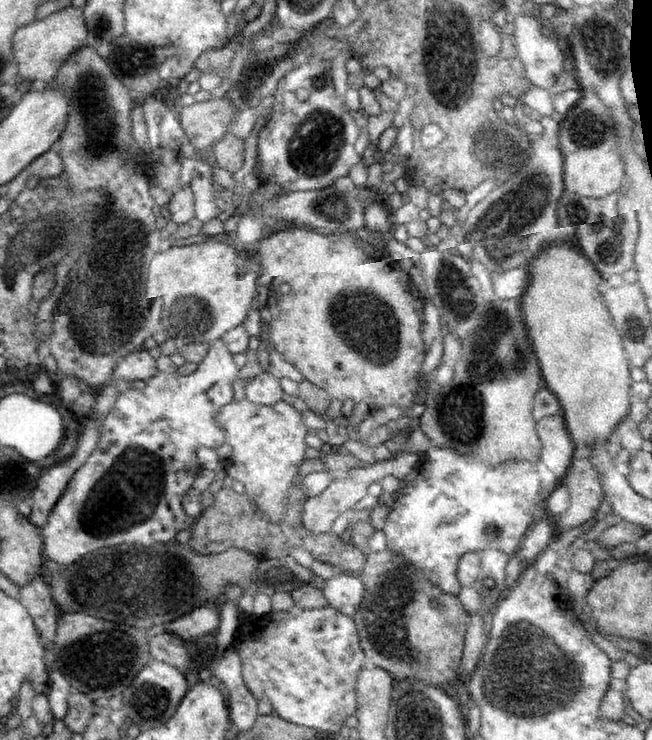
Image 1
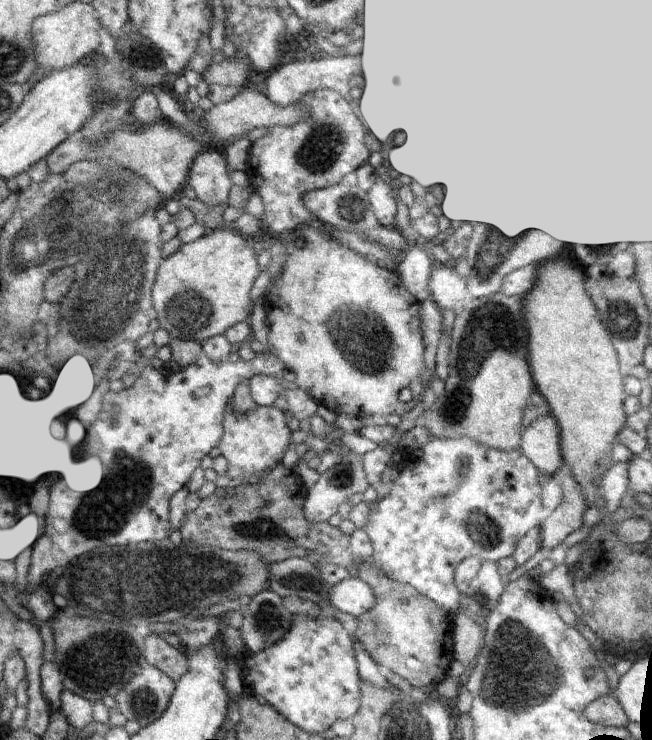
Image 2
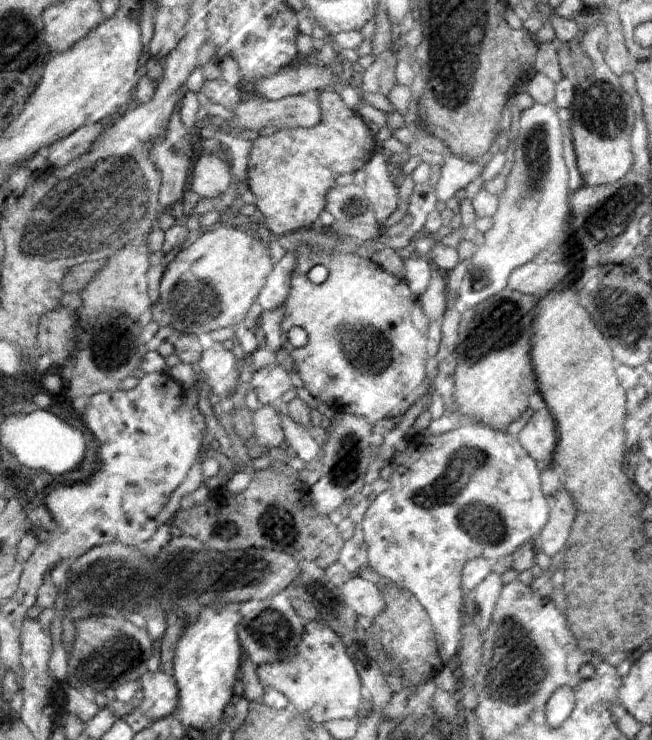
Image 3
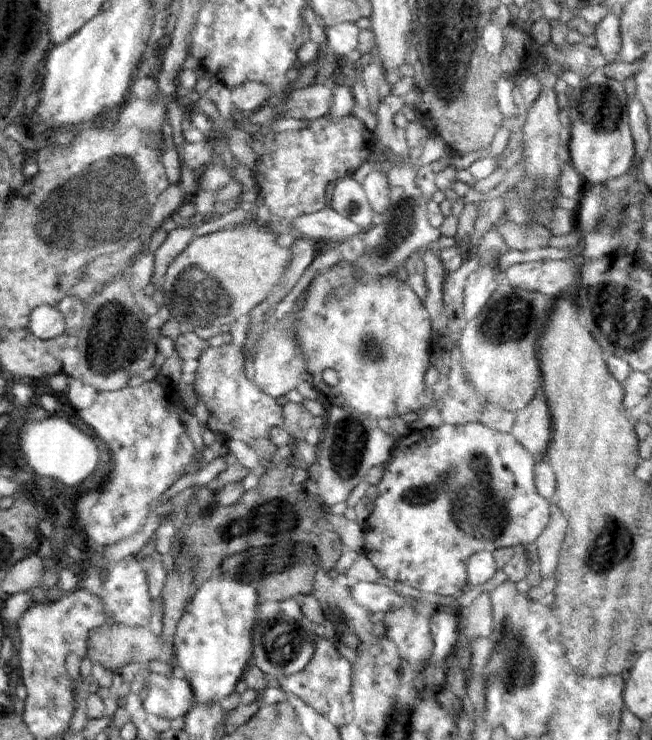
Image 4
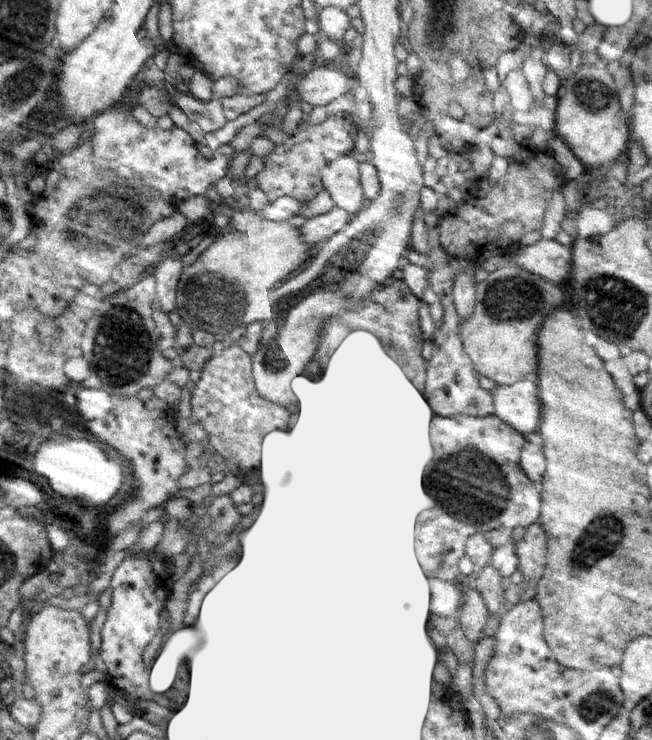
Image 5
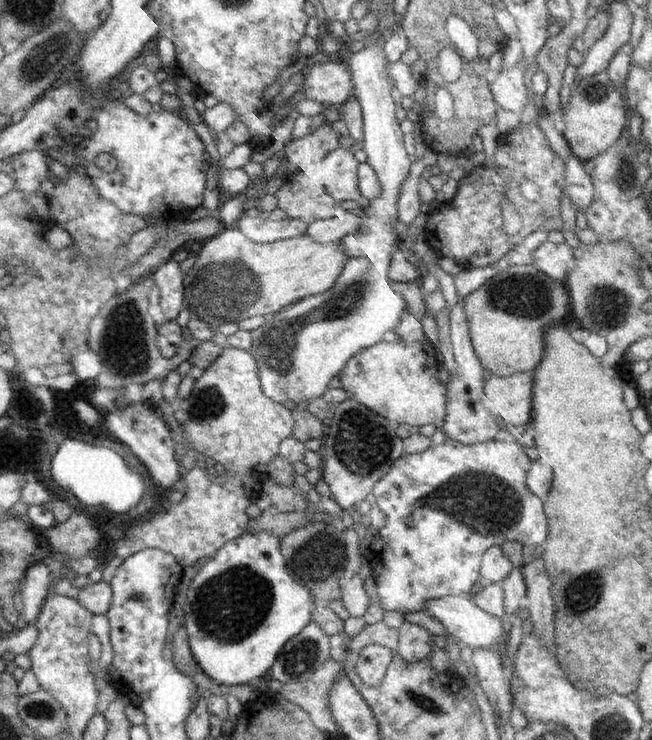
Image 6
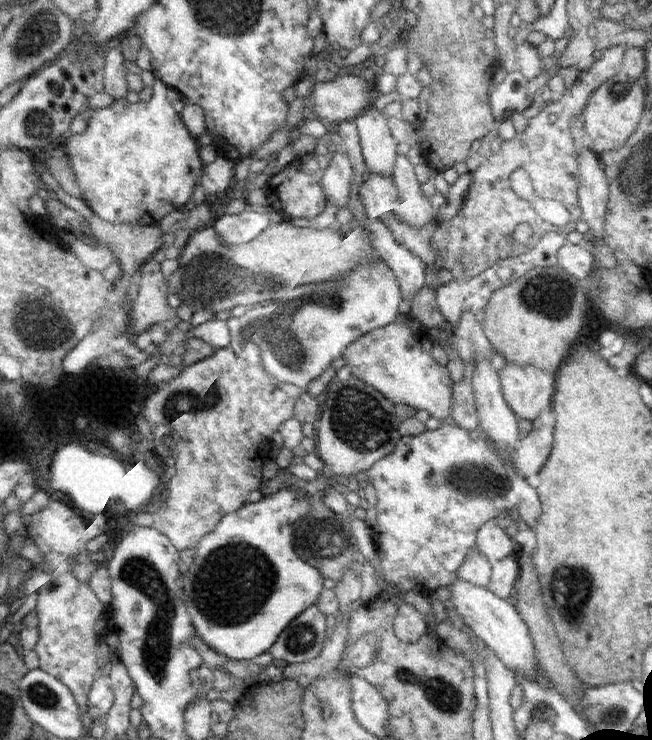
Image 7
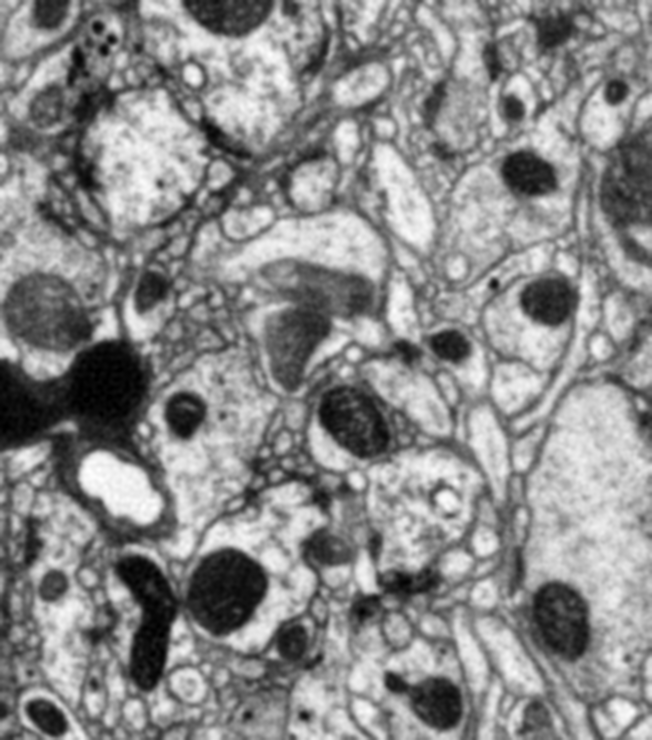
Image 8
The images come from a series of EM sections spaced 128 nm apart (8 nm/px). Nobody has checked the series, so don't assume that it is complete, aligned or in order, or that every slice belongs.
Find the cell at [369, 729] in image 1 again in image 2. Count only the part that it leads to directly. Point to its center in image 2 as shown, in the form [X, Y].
[375, 703]

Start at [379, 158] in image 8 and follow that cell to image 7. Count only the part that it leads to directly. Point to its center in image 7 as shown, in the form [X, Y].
[382, 201]

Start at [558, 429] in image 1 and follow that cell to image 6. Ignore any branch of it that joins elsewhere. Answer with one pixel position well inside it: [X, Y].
[508, 398]

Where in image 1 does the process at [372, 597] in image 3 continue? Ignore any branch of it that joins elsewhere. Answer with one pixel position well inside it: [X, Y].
[346, 592]

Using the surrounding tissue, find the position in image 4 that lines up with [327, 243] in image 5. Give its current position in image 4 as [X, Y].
[333, 255]

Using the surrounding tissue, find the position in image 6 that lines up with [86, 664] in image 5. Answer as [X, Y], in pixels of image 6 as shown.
[89, 662]

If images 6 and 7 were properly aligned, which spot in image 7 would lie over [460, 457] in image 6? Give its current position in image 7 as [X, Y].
[459, 440]

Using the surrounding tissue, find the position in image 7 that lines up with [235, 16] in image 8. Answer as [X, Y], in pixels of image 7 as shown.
[227, 23]

